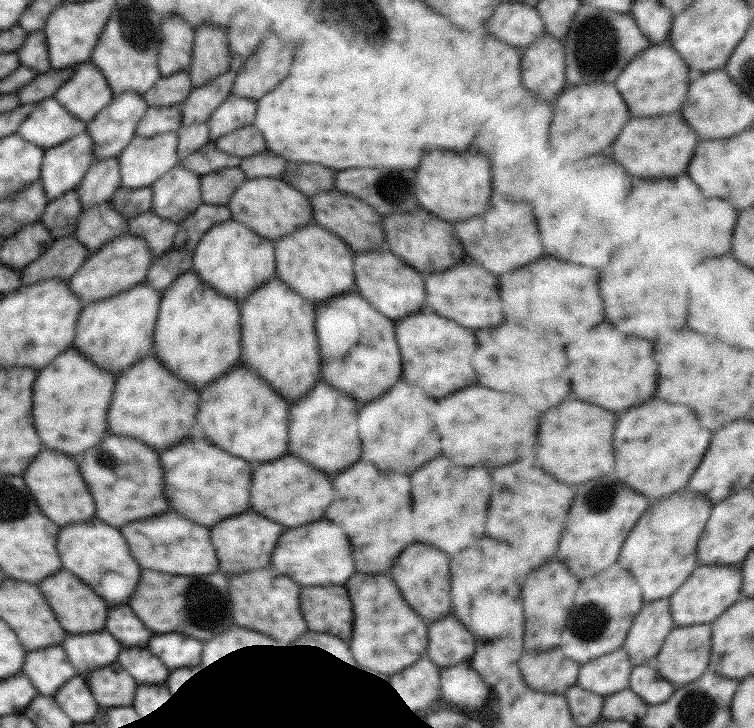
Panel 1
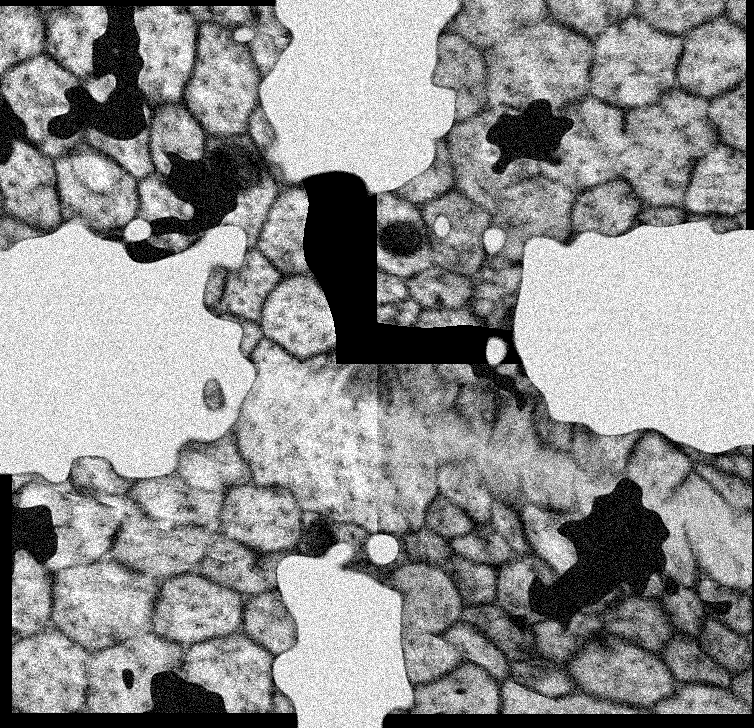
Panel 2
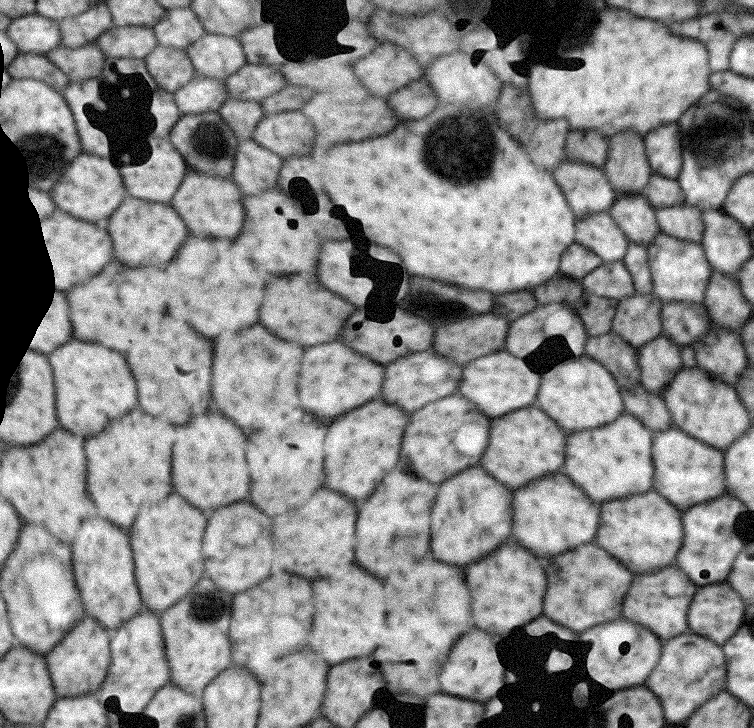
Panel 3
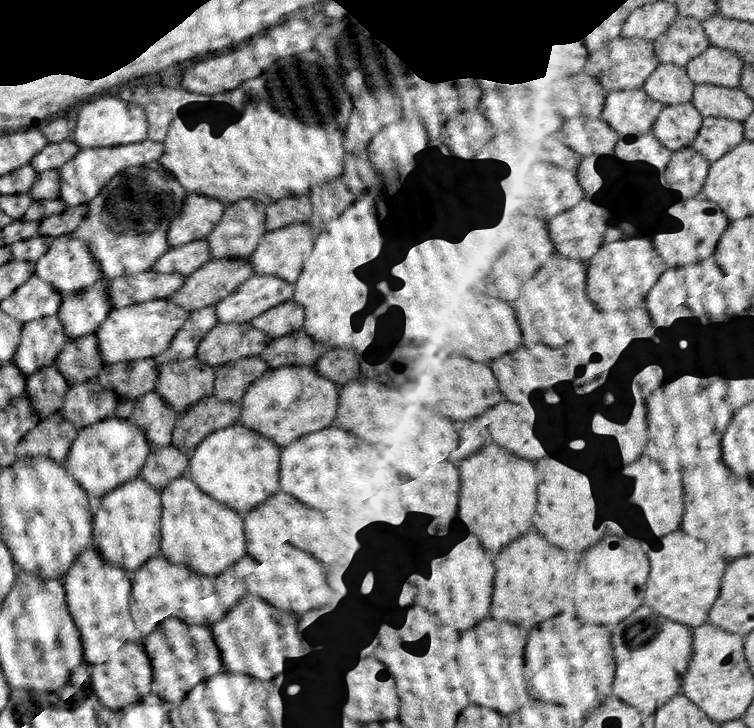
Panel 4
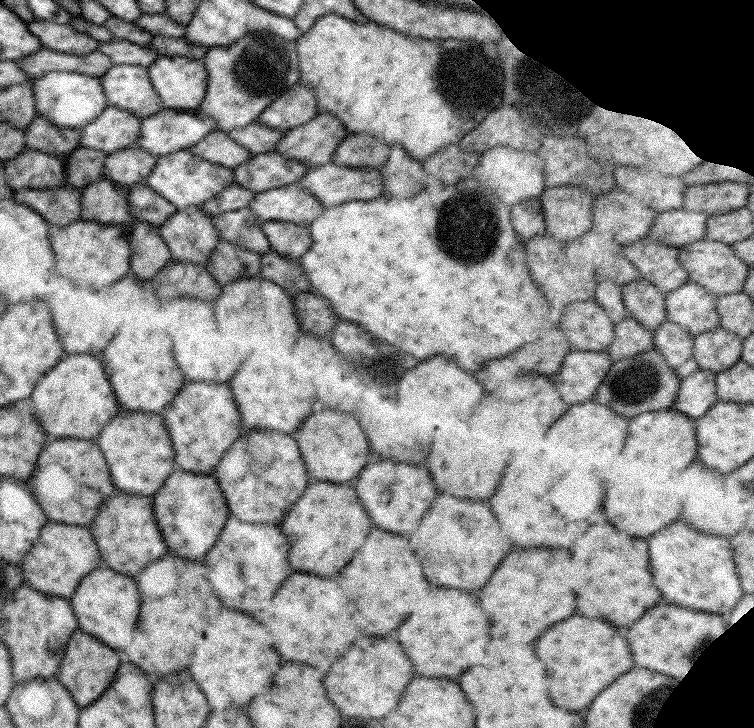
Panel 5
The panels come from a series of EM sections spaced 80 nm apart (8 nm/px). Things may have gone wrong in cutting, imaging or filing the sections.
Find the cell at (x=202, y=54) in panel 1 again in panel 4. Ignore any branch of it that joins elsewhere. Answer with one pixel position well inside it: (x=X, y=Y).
(x=235, y=238)

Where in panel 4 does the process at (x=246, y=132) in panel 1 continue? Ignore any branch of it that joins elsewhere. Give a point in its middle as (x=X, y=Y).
(x=286, y=318)

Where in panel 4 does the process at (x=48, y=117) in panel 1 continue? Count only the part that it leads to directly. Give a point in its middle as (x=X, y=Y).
(x=34, y=300)

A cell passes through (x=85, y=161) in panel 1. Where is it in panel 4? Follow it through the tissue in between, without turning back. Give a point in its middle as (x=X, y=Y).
(x=40, y=341)

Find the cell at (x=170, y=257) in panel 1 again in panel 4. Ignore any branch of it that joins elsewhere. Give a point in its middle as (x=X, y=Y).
(x=167, y=464)

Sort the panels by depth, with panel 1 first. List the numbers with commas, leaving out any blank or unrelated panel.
1, 2, 5, 3, 4

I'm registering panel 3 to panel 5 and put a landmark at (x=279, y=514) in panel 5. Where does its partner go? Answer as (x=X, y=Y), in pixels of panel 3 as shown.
(x=405, y=451)

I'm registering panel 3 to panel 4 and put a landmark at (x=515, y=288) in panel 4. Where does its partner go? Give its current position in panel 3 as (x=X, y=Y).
(x=319, y=230)

